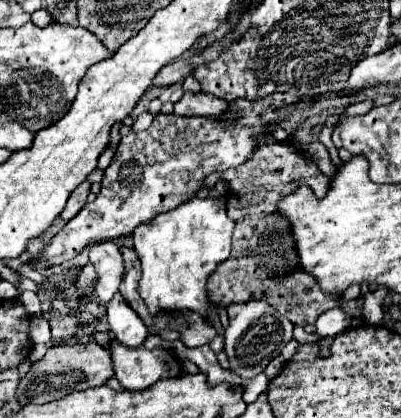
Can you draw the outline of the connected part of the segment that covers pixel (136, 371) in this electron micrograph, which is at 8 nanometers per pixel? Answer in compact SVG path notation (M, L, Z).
M112 340L108 350L114 362L114 376L124 390L146 390L156 380L164 376L178 376L182 372L180 360L164 348L124 348Z

